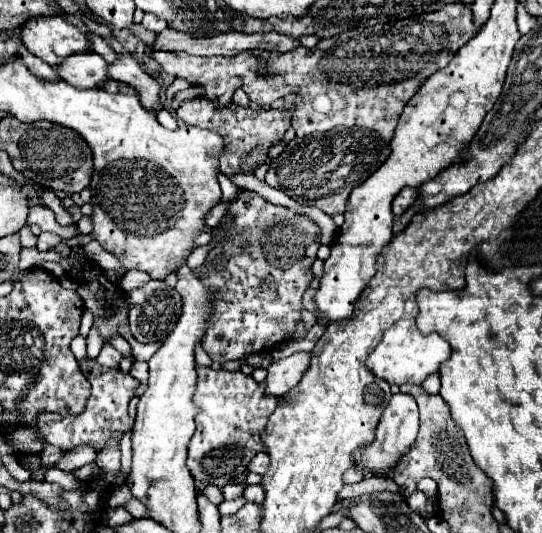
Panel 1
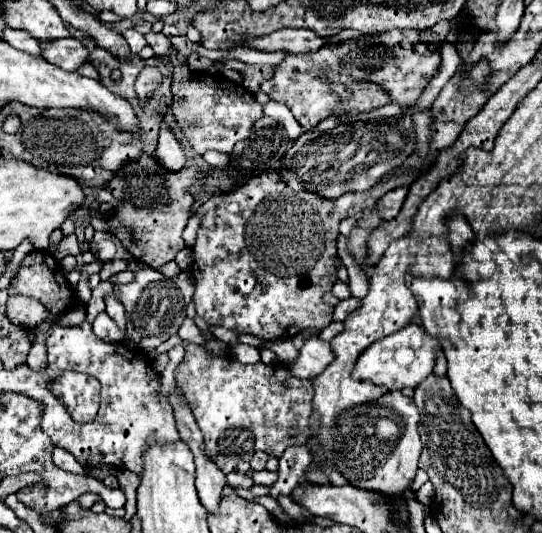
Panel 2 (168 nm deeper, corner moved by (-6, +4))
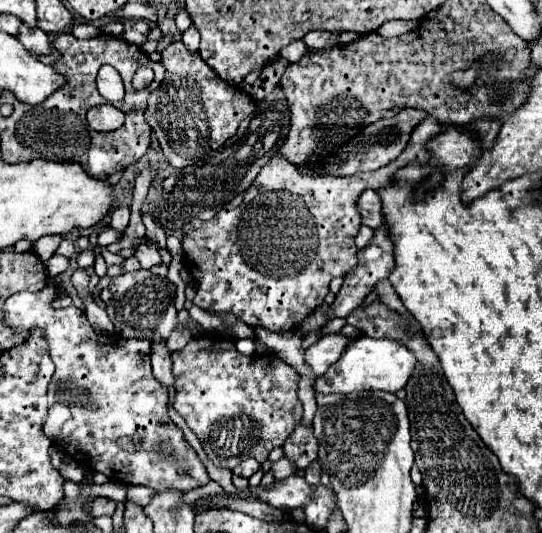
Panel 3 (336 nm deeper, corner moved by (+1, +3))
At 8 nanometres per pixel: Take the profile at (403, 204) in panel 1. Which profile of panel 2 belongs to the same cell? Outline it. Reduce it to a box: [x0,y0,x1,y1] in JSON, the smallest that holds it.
[380,187,408,219]

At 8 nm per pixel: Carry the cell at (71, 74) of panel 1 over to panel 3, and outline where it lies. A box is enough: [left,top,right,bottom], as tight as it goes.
[17,24,53,54]

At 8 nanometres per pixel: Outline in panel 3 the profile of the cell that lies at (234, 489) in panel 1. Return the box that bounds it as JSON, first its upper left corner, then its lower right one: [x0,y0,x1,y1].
[273,458,297,480]

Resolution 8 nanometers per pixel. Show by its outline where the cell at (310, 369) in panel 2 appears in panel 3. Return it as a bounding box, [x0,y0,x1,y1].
[305,334,347,376]

